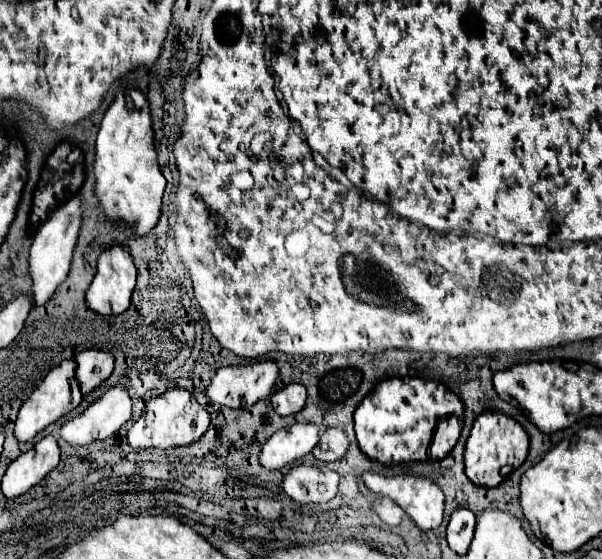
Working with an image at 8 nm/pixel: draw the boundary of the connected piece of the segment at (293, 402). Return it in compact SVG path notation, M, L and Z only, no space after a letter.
M289 384L277 390L275 394L271 394L271 404L277 414L289 416L289 414L297 414L305 406L305 398L307 392L303 384Z

